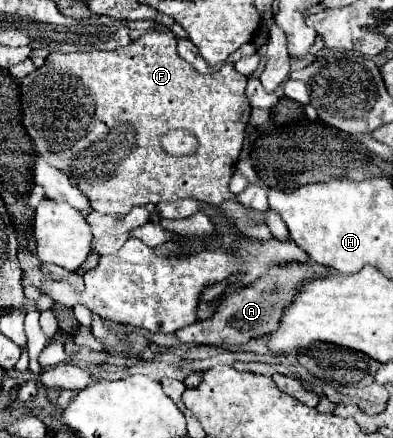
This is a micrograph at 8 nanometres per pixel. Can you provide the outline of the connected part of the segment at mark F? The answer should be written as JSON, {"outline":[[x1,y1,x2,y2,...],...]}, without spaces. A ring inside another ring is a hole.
{"outline":[[156,29,150,31,146,35,142,35,140,39,132,41,126,49,114,51,114,53,104,53,104,51,92,51,92,53,50,53,44,67,36,69,34,73,26,75,20,83,20,91,22,91,22,111,24,111,24,127,28,131,28,135,32,137,36,151,44,157,44,161,56,169,60,169,62,173,66,173,72,181,72,185,76,185,92,203,92,209,100,211,100,213,116,213,116,215,124,215,128,213,132,207,136,205,146,205,146,203,160,203,160,201,176,201,176,199,196,199,202,203,210,203,210,205,222,205,222,201,226,199,236,199,236,195,230,193,228,189,228,181,234,173,238,155,242,151,242,143,244,143,244,131,246,131,246,123,250,119,250,103,246,99,246,77,240,75,232,63,226,63,220,71,212,73,212,75,200,75,186,59,182,59,176,51,176,37,174,33,170,33,168,29],[170,129,188,129,198,137,198,151,196,155,190,157,172,157,168,155,162,145,160,145,160,135,164,135]]}

